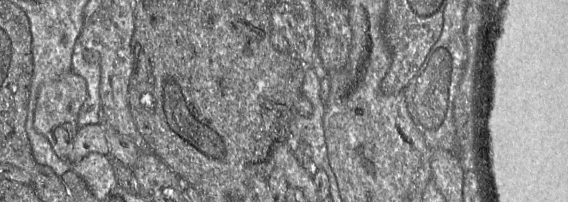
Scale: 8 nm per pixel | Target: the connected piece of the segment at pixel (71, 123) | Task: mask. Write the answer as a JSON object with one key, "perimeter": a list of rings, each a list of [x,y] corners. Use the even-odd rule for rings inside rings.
{"perimeter":[[[73,71],[44,83],[39,91],[34,111],[34,127],[45,136],[56,155],[67,160],[79,130],[78,116],[88,96],[86,80]]]}

